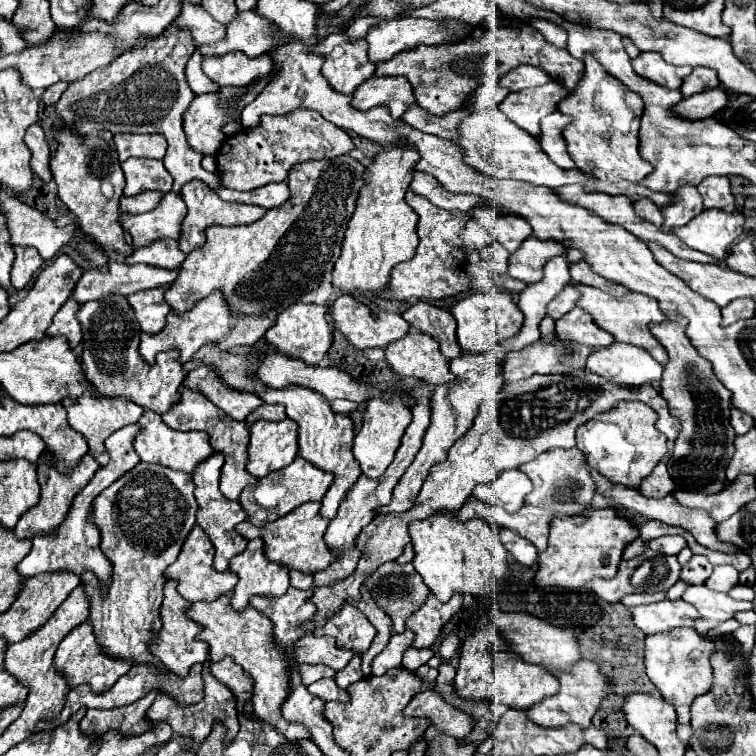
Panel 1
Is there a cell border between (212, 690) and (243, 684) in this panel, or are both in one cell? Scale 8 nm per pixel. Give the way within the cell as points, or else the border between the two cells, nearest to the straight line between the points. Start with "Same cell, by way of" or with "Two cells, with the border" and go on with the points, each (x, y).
Two cells, with the border (210, 662), (211, 673), (219, 681), (222, 681), (225, 685), (227, 685), (227, 687), (231, 689), (231, 691), (235, 694), (238, 712)

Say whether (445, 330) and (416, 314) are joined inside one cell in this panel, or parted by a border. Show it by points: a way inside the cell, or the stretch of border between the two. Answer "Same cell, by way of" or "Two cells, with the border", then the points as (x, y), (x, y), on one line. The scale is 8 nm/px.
Same cell, by way of (428, 327)

